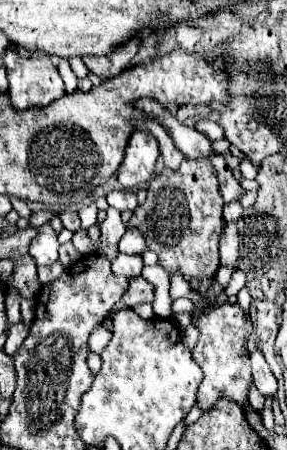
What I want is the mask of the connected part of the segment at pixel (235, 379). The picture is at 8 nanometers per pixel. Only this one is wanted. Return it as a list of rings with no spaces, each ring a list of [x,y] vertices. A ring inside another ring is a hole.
[[[225,303],[199,315],[195,325],[201,335],[197,347],[191,353],[205,375],[197,391],[199,405],[207,411],[219,397],[227,397],[235,403],[241,403],[243,399],[247,399],[247,389],[251,383],[251,363],[245,347],[245,339],[251,333],[251,321],[245,319],[243,309],[239,305]]]

